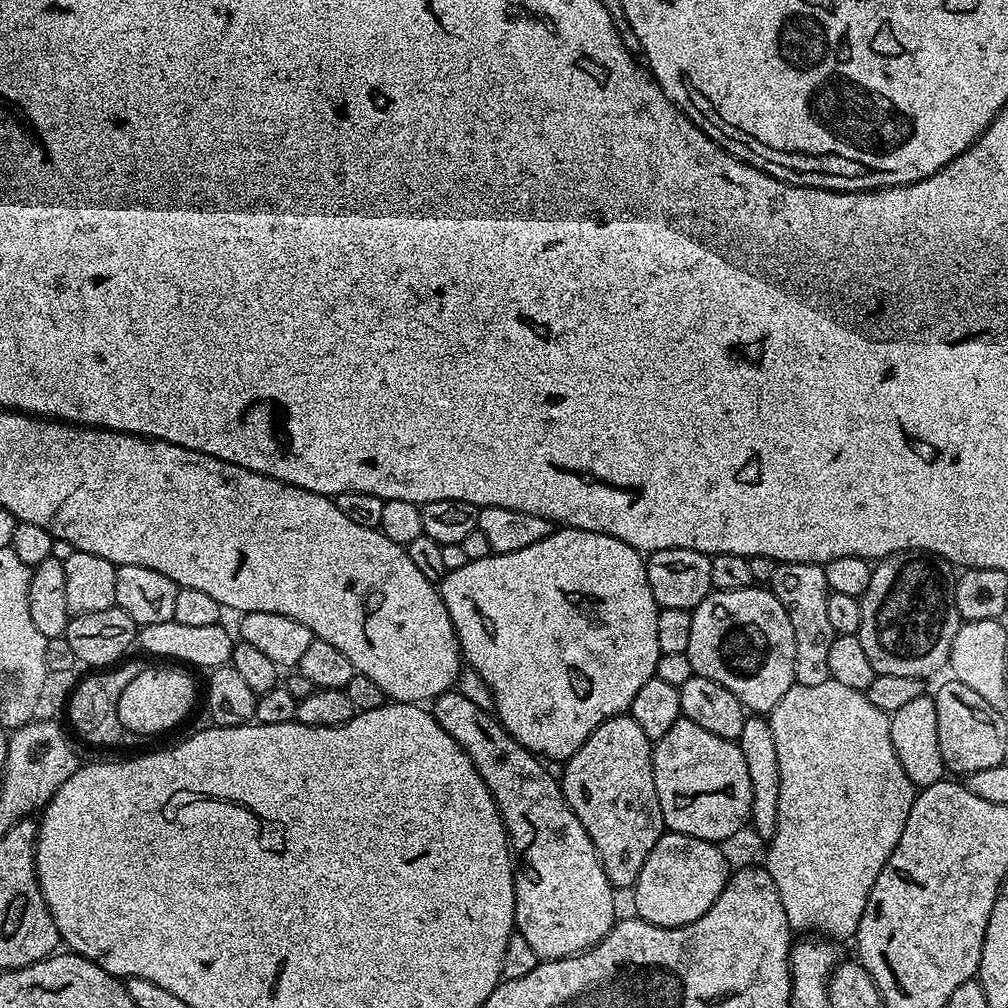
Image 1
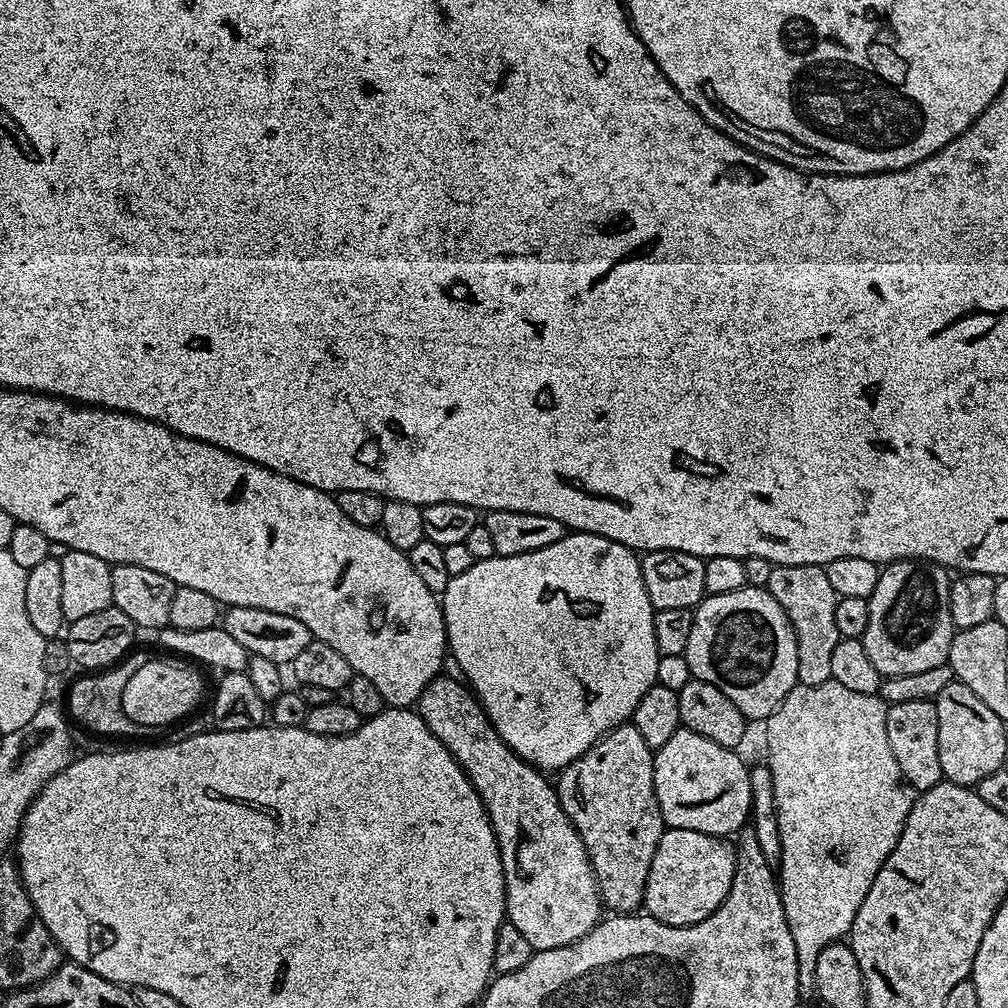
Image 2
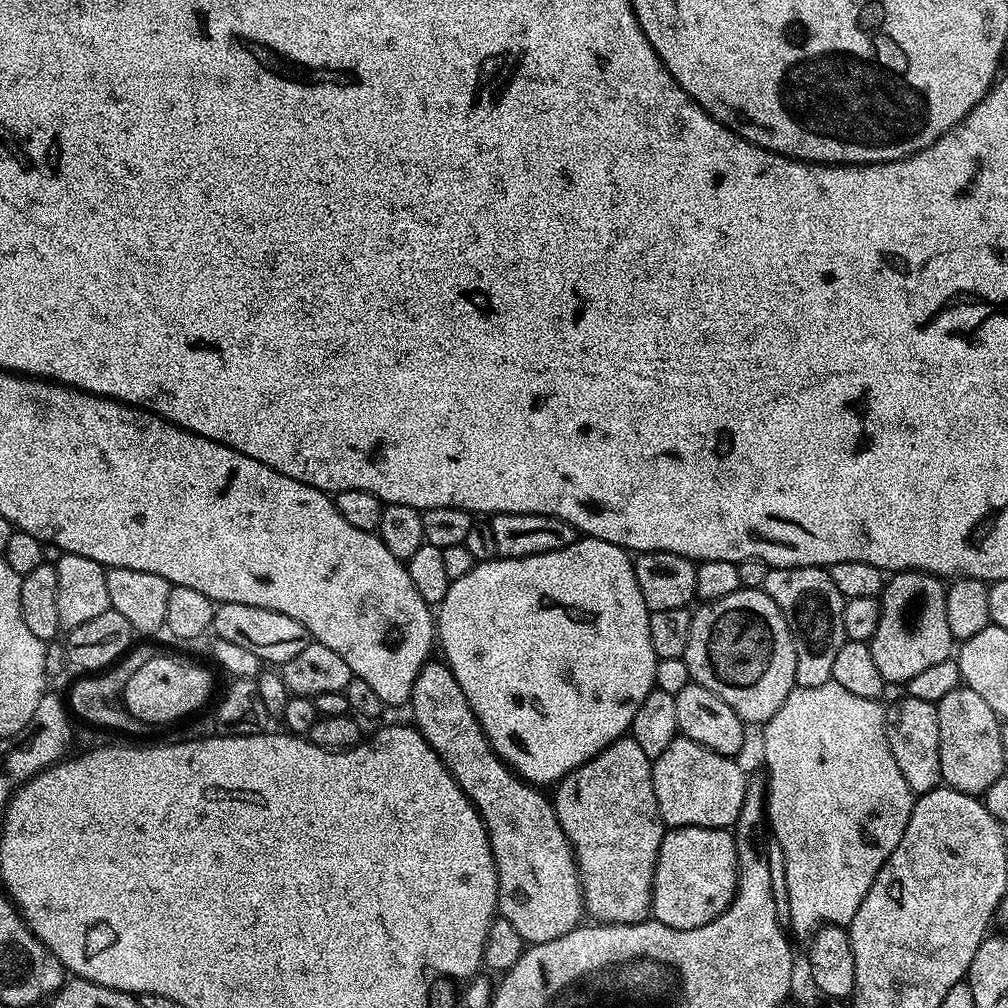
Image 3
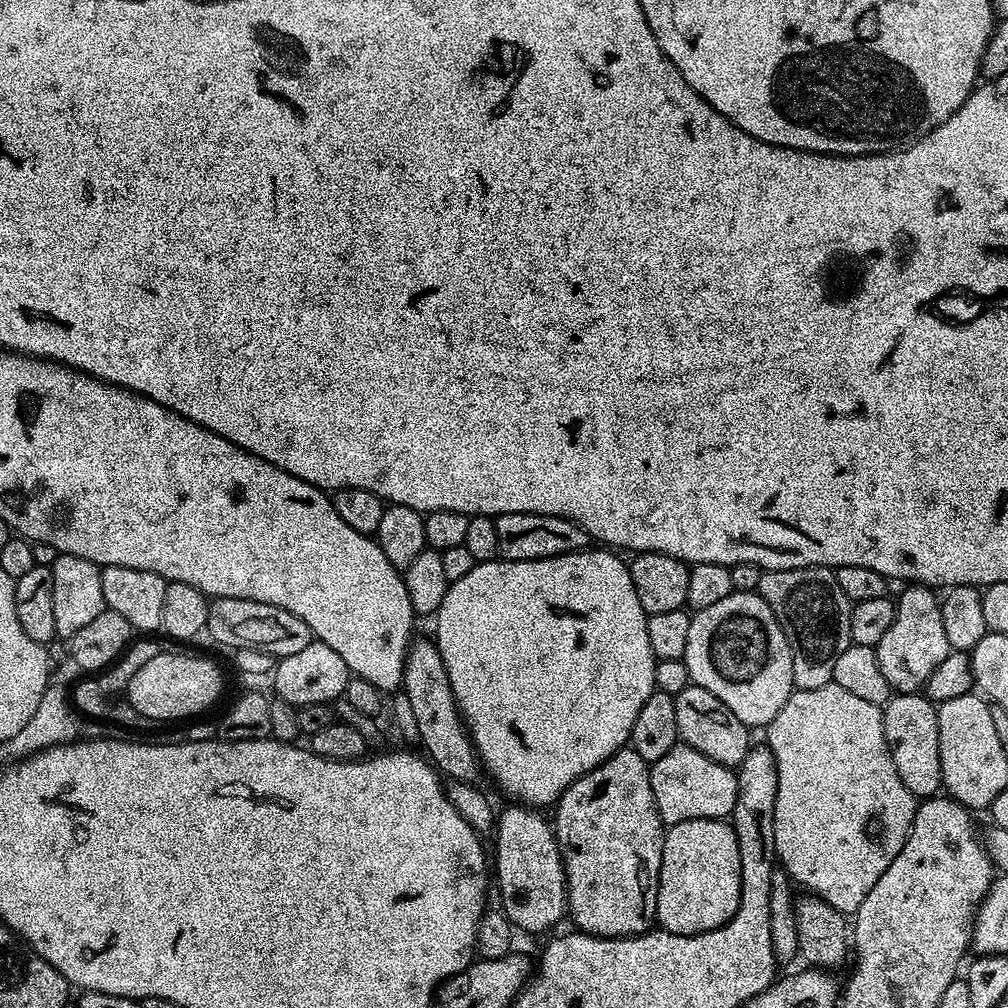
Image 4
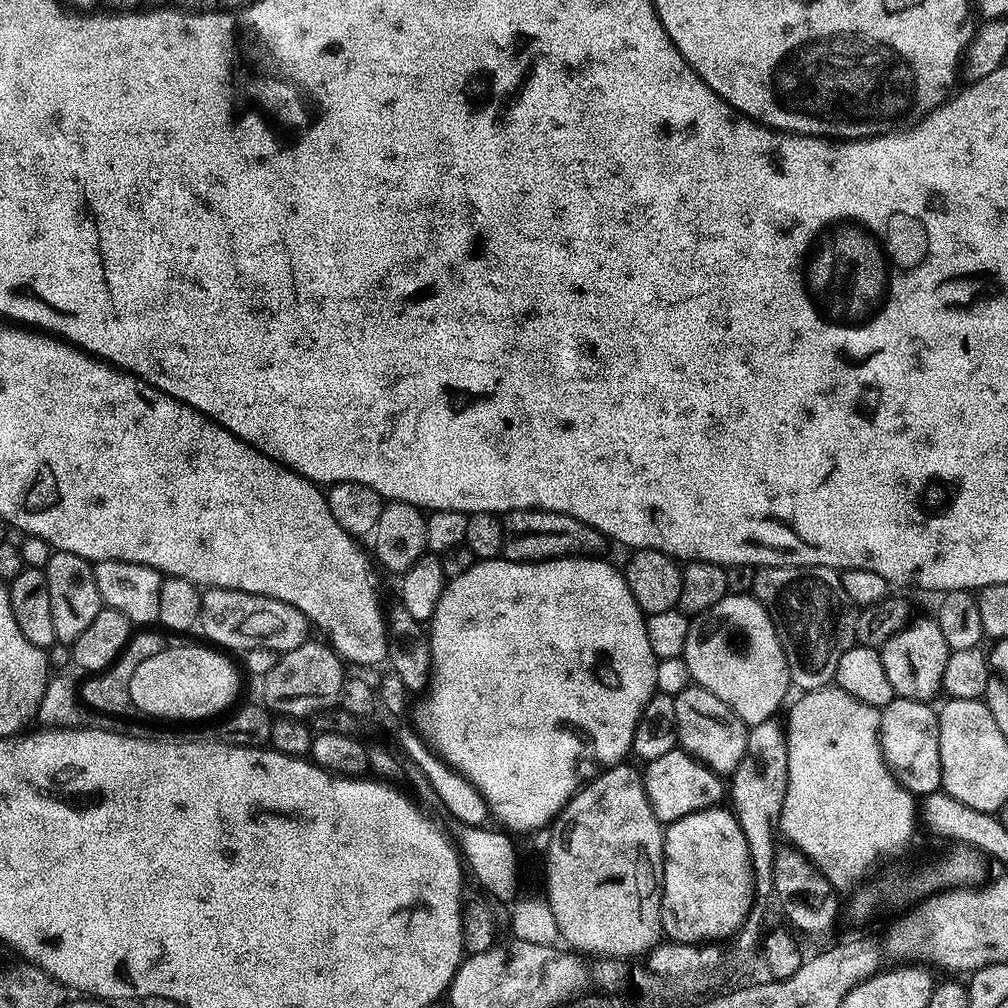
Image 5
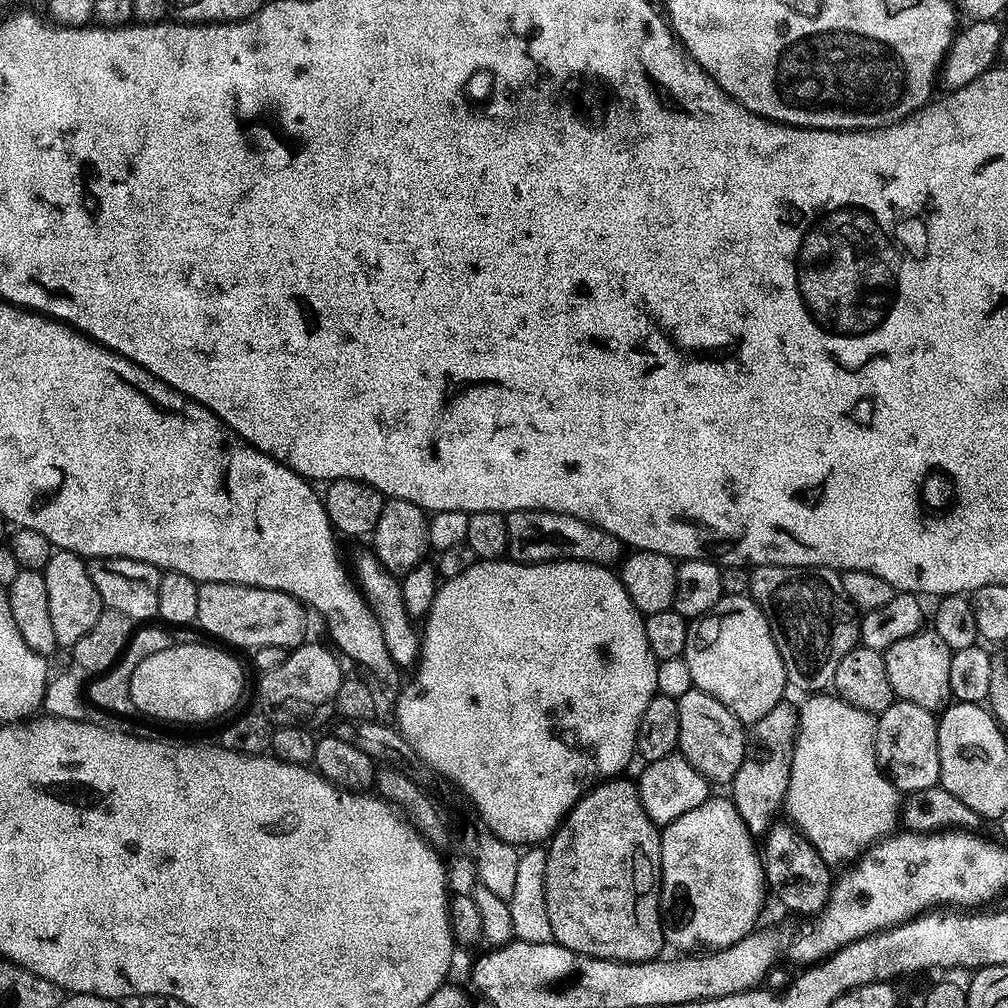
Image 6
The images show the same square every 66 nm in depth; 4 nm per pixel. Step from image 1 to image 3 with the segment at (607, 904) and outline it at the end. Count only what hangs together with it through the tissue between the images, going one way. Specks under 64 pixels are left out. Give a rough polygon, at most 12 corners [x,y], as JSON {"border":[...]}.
{"border":[[447,663],[411,719],[484,820],[499,915],[525,945],[579,928],[555,803],[490,746]]}

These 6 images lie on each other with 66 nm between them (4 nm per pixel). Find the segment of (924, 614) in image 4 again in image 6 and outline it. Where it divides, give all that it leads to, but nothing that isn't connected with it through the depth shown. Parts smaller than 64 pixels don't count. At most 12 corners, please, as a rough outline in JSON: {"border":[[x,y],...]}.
{"border":[[934,630],[884,653],[897,700],[939,709],[952,654]]}

